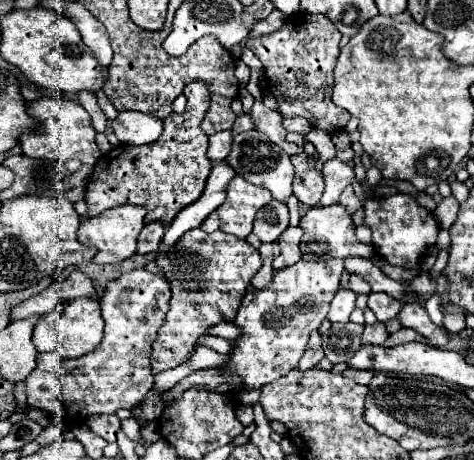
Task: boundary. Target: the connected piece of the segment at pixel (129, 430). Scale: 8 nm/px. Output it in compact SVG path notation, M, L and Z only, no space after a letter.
M133 417L121 421L121 430L131 440L136 442L141 440L139 435L140 426Z

